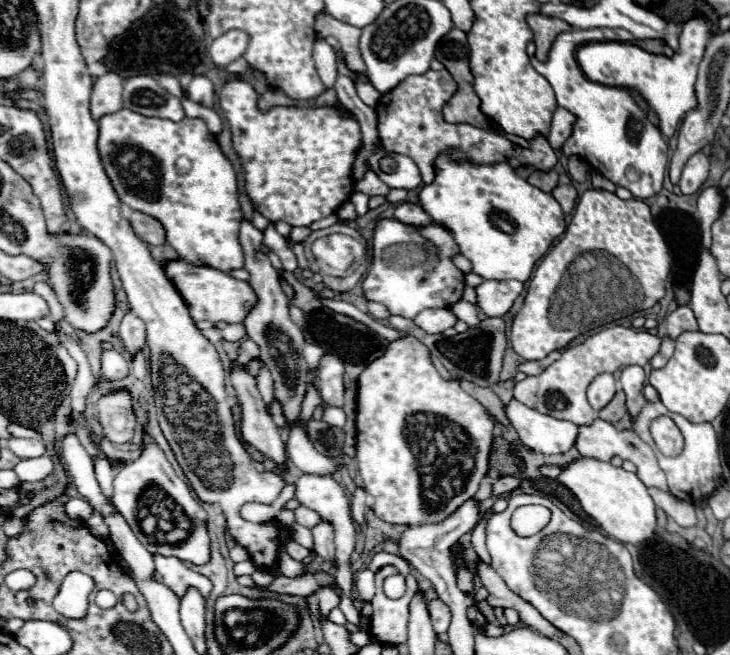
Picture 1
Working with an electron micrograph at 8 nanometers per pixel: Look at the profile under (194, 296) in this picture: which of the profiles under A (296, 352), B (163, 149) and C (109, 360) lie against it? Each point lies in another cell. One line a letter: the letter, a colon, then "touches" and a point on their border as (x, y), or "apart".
A: touches (255, 300)
B: touches (204, 265)
C: apart

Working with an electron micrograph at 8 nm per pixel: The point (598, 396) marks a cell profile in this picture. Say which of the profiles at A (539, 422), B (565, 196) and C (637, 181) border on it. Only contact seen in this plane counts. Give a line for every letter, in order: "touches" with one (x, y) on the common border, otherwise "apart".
A: apart
B: apart
C: apart

